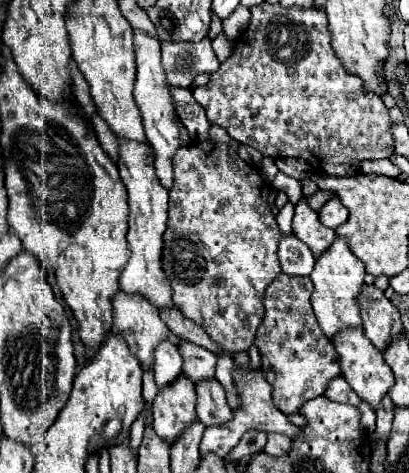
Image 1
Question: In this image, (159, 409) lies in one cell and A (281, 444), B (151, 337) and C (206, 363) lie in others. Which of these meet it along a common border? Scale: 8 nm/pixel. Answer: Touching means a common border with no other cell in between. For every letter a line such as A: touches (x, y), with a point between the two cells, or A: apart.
A: apart
B: apart
C: touches (188, 379)

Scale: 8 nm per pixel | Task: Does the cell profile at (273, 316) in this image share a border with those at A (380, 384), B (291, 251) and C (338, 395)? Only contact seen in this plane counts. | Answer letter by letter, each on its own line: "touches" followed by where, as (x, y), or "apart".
A: touches (338, 356)
B: touches (293, 275)
C: touches (330, 381)

